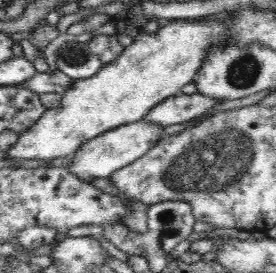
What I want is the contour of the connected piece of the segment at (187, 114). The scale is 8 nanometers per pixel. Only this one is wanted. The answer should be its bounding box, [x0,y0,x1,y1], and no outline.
[143,92,223,127]

